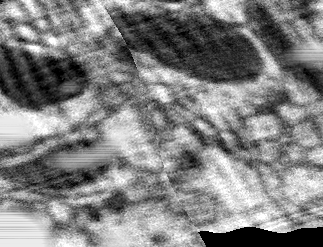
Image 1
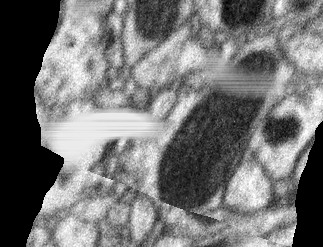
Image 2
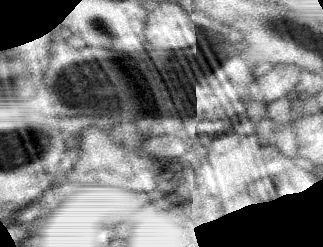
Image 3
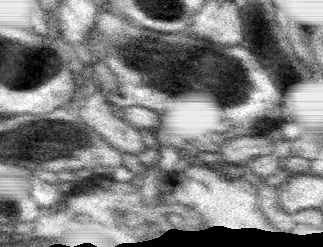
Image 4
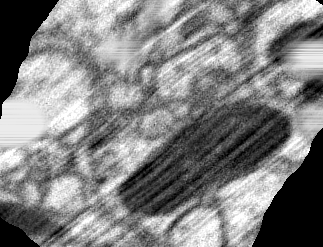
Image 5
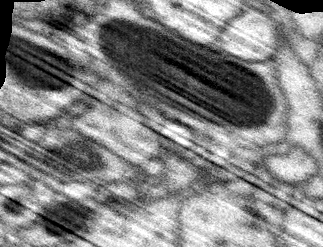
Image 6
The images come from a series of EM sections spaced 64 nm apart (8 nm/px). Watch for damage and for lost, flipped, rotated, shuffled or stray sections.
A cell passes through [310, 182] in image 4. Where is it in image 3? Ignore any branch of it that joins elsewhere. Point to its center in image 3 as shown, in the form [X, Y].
[321, 138]

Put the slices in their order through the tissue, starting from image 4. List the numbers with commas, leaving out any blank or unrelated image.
4, 1, 2, 3, 6, 5

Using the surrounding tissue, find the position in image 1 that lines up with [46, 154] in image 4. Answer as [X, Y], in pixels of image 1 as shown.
[72, 181]

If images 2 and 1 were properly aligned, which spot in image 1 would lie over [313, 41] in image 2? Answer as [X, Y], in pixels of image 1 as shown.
[83, 0]

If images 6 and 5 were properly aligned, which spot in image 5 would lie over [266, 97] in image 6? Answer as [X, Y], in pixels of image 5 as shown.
[136, 210]

